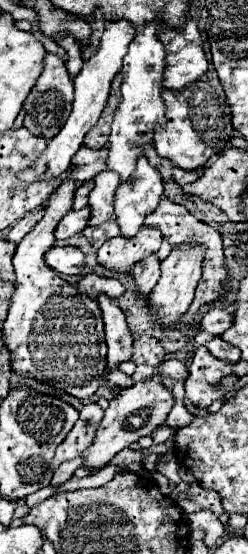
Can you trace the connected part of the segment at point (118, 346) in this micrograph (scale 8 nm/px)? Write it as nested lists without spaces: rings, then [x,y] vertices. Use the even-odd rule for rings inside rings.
[[[107,296],[97,298],[101,310],[103,310],[103,322],[105,322],[105,338],[109,346],[107,364],[115,368],[119,362],[131,358],[131,344],[133,338],[129,334],[129,326],[125,322],[125,314],[121,308]]]

